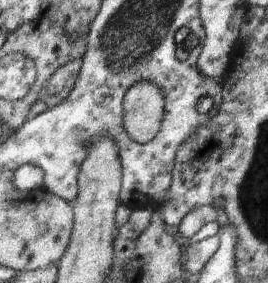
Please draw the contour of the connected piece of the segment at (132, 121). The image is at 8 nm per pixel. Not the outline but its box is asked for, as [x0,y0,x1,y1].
[122,80,164,142]

